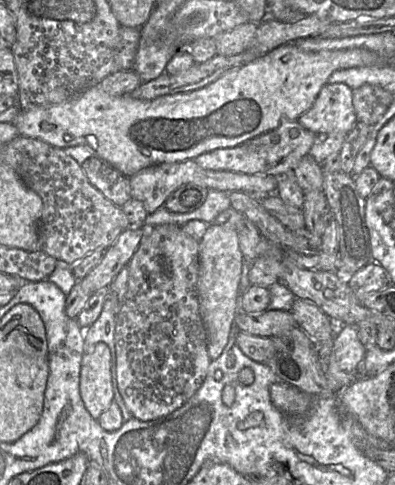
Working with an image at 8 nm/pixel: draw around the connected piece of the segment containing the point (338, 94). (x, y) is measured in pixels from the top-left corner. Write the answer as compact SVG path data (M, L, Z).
M343 83L326 84L313 105L297 121L314 134L348 134L357 123L353 89Z

